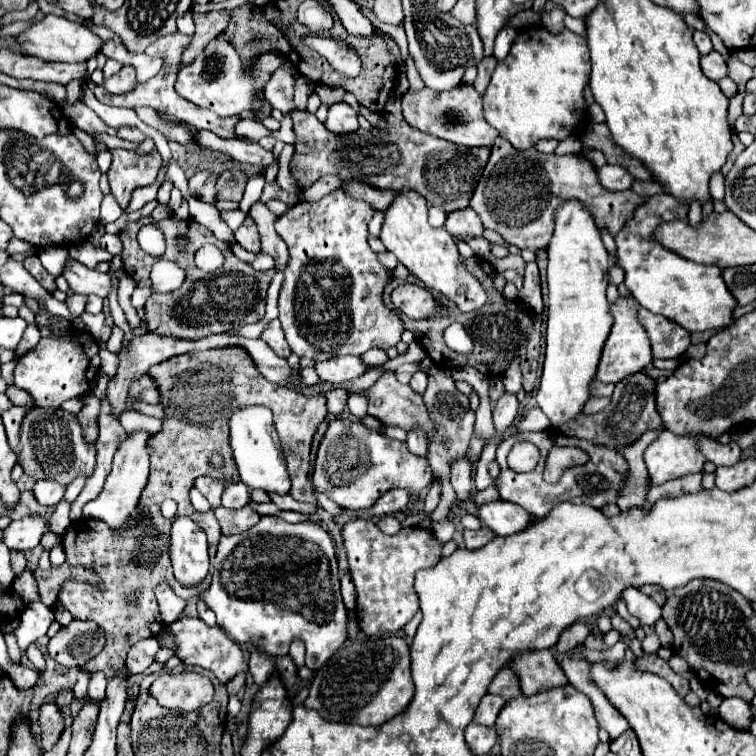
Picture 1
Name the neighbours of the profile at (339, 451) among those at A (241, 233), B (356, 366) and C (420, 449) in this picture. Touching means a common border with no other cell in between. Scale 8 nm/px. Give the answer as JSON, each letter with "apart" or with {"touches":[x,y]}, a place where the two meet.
{"A":"apart","B":"apart","C":{"touches":[414,453]}}

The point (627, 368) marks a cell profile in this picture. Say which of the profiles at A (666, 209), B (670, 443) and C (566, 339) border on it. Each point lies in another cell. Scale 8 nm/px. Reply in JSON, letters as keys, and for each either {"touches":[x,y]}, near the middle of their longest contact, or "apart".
{"A":{"touches":[636,300]},"B":"apart","C":{"touches":[606,340]}}

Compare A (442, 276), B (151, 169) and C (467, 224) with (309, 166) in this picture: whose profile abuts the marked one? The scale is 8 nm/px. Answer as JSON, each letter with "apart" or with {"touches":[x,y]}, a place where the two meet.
{"A":{"touches":[417,193]},"B":"apart","C":{"touches":[457,209]}}

